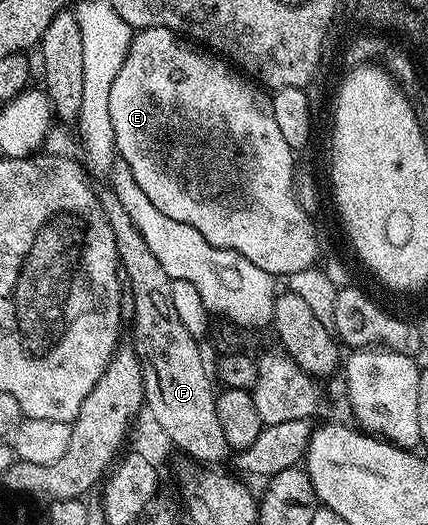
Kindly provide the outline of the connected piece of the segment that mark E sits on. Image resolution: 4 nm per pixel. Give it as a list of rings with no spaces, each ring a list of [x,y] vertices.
[[[152,26],[146,30],[136,31],[129,45],[127,56],[123,60],[123,68],[119,68],[119,76],[115,76],[115,84],[111,84],[109,111],[111,112],[111,128],[117,141],[116,153],[120,161],[127,163],[131,168],[131,176],[135,176],[135,184],[143,188],[147,200],[151,200],[151,204],[155,204],[155,208],[159,208],[163,216],[171,216],[171,220],[179,220],[179,224],[191,224],[191,228],[195,228],[195,232],[199,232],[211,245],[239,252],[247,256],[247,260],[251,260],[255,268],[263,268],[263,272],[274,276],[280,276],[280,274],[288,276],[295,272],[314,269],[318,265],[318,227],[310,211],[302,203],[297,202],[293,195],[295,152],[287,144],[287,140],[283,140],[279,127],[273,123],[272,105],[267,104],[266,99],[264,102],[263,99],[258,98],[263,93],[262,87],[257,84],[251,84],[249,87],[243,80],[245,80],[244,75],[234,69],[226,59],[198,48],[192,41],[186,40],[182,35],[171,32],[167,28]]]

